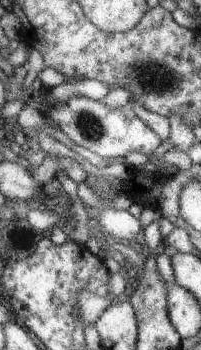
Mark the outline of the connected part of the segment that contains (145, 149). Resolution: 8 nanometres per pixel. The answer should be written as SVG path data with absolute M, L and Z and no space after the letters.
M74 97L69 101L57 101L49 111L49 119L73 143L108 159L126 157L128 153L133 152L151 156L163 142L163 139L141 121L131 109L128 107L110 109L103 100L93 101L87 97Z

